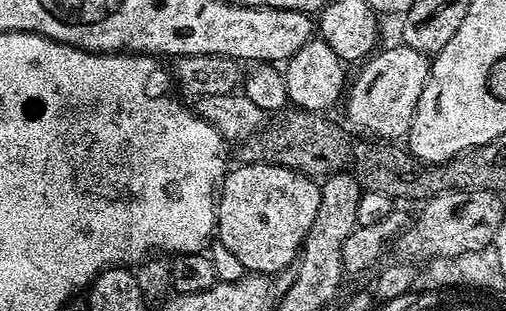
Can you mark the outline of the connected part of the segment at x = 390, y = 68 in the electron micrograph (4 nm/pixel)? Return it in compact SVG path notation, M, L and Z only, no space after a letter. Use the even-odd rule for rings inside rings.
M403 43L394 44L394 48L382 47L376 54L368 57L360 65L362 68L357 81L354 84L352 81L348 89L347 99L344 101L344 123L350 133L358 132L361 138L393 142L396 141L396 136L404 137L413 121L417 103L423 94L423 86L429 80L430 57L424 52L411 50Z

